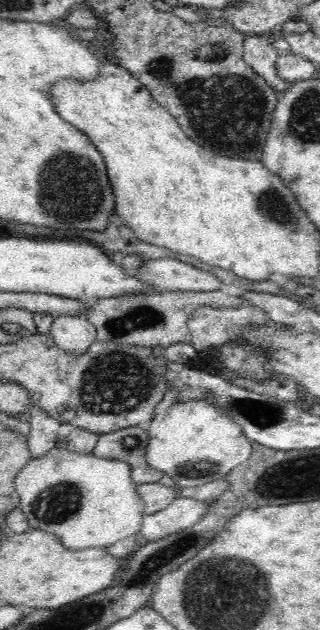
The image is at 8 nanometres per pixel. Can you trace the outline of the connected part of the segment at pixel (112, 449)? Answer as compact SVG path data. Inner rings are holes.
M138 426L101 434L93 453L99 457L128 461L132 465L132 479L139 484L158 482L163 472L148 465L146 460L149 432Z

